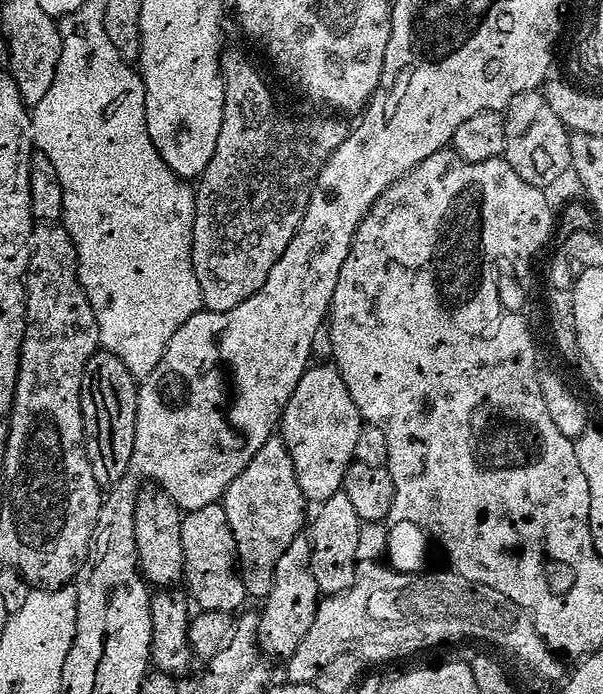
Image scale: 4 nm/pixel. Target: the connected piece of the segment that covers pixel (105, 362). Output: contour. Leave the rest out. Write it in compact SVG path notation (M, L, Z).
M100 348L87 360L80 391L84 440L94 482L98 482L102 490L121 483L127 475L136 433L137 394L135 377L132 377L114 354Z

